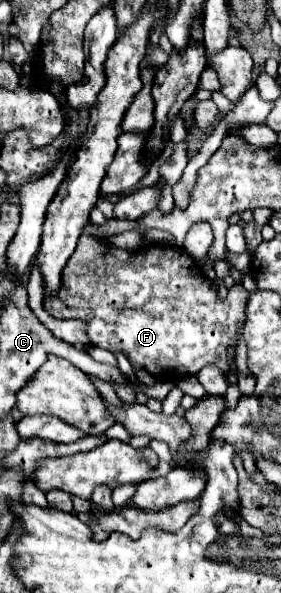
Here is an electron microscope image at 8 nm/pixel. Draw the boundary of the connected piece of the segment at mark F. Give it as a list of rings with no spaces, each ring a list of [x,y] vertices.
[[[81,235],[71,261],[63,269],[63,287],[57,297],[43,301],[45,309],[57,319],[85,319],[89,325],[89,337],[95,347],[107,351],[121,351],[131,361],[145,367],[157,379],[181,379],[185,375],[197,375],[203,367],[215,365],[225,377],[233,369],[235,347],[245,323],[245,305],[249,291],[235,283],[227,289],[225,297],[219,297],[211,281],[203,277],[199,261],[189,257],[185,249],[169,245],[151,245],[137,251],[111,247],[105,241]]]

